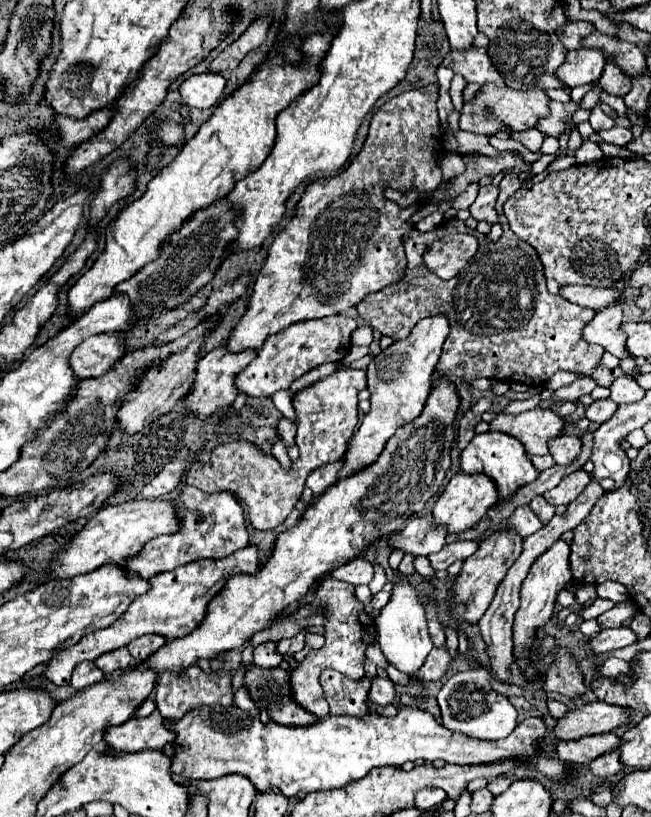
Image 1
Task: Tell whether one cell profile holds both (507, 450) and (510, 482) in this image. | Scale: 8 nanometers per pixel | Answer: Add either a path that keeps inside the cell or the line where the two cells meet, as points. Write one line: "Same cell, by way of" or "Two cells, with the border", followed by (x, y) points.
Same cell, by way of (510, 466)

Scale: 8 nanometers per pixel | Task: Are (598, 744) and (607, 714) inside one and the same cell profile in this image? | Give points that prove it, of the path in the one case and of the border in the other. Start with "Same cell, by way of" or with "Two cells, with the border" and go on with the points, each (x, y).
Two cells, with the border (553, 746), (554, 744), (557, 744), (559, 741), (581, 740), (582, 738), (593, 736), (594, 734), (603, 734), (606, 732), (614, 731)

